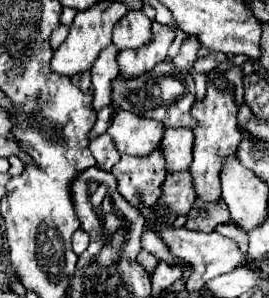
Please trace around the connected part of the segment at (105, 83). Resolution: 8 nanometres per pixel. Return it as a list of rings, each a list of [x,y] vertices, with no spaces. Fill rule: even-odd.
[[[109,44],[103,48],[99,58],[95,60],[91,68],[91,78],[93,78],[93,108],[101,110],[103,106],[111,104],[111,80],[119,74],[119,64],[117,64],[117,46]]]

